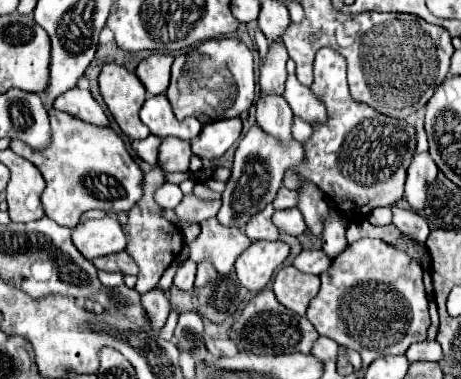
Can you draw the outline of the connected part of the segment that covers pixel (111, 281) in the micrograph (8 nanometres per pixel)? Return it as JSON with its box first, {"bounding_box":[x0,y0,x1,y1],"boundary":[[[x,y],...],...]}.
{"bounding_box":[99,271,123,287],"boundary":[[[99,271],[99,279],[105,287],[119,287],[123,285],[123,275],[121,273],[105,273],[105,271]]]}

